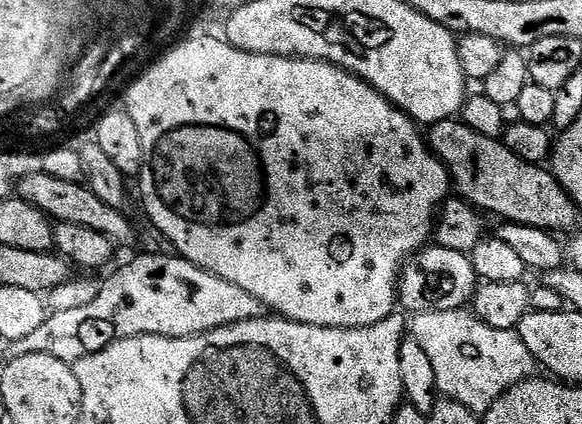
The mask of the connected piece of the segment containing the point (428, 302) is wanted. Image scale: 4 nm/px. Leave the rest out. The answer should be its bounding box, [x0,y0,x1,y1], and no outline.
[398,245,478,316]

